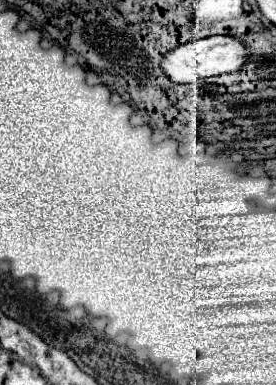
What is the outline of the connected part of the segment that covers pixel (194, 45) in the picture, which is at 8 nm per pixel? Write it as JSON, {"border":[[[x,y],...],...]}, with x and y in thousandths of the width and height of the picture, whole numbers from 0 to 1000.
{"border":[[[764,91],[743,101],[692,101],[670,117],[634,122],[598,143],[591,184],[598,195],[634,216],[728,216],[772,195],[815,195],[815,190],[859,190],[880,179],[888,158],[902,153],[888,106],[859,106],[844,91]]]}

